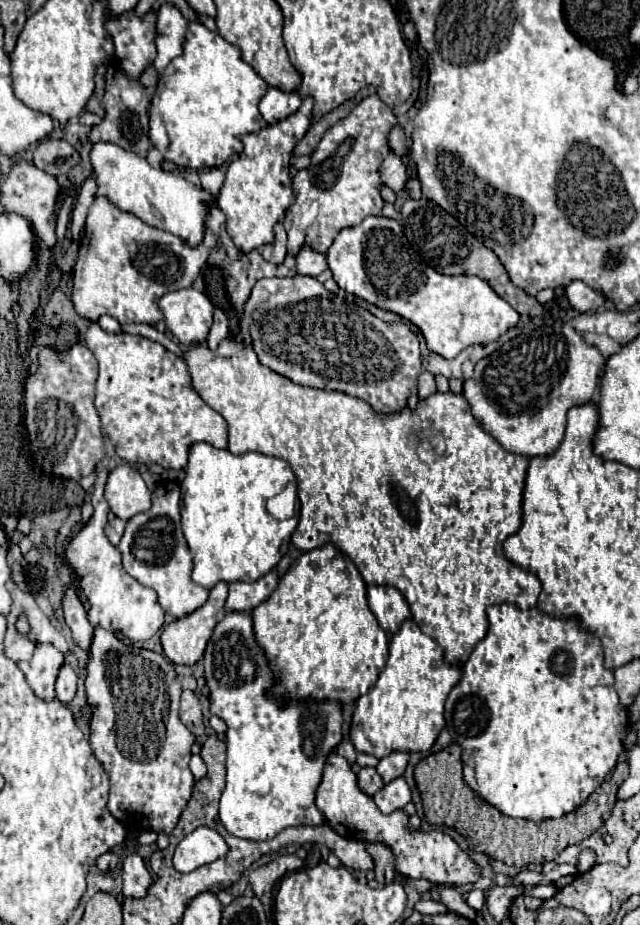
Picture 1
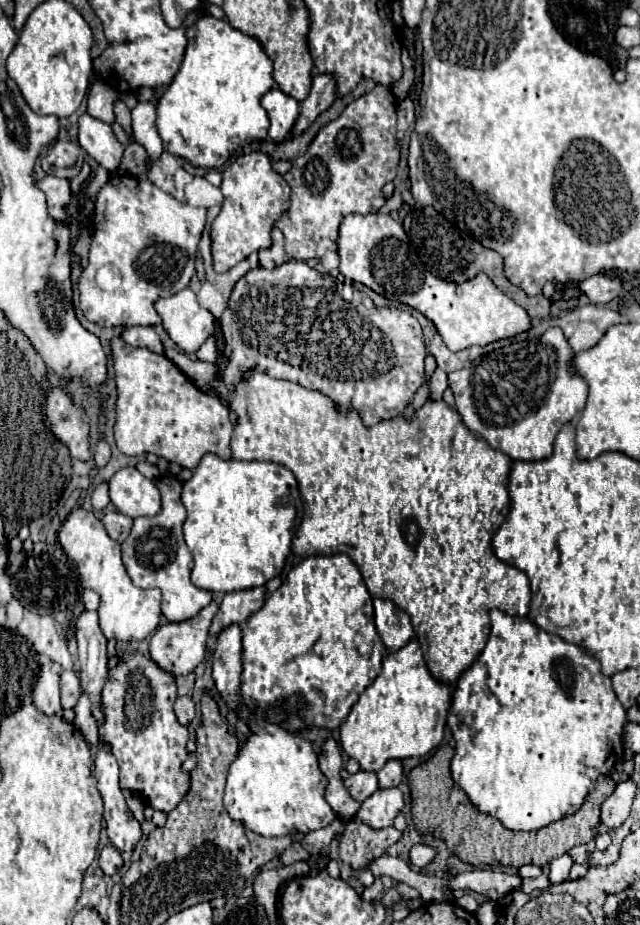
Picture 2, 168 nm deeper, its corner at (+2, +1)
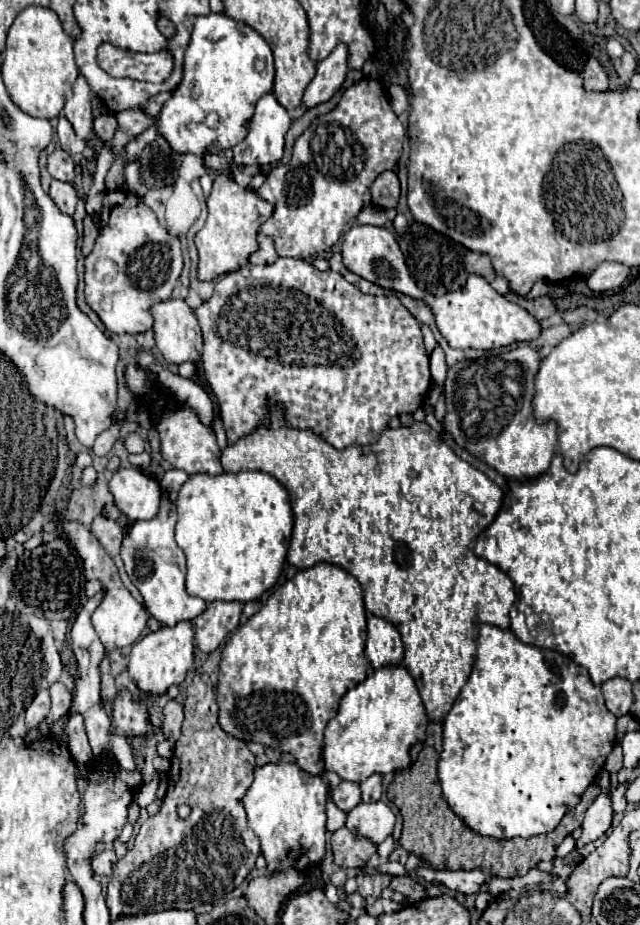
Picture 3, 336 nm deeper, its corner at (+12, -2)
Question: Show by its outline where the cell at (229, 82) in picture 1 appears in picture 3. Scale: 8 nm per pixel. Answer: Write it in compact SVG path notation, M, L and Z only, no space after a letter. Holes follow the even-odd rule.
M210 13L206 17L194 17L194 29L184 55L184 75L172 97L162 105L156 117L158 135L170 143L174 153L194 153L206 157L208 153L222 153L238 145L246 135L246 123L254 117L256 101L272 91L274 83L274 61L268 43L246 23L238 23L224 13Z

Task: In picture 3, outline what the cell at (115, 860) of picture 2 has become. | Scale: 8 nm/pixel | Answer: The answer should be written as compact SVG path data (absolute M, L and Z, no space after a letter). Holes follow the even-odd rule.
M104 849L102 853L92 857L92 871L96 875L112 875L112 867L116 863L116 855L112 849Z

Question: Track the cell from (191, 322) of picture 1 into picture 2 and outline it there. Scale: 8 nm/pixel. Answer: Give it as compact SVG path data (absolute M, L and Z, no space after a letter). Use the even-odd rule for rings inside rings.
M190 288L156 302L156 312L172 342L184 352L196 352L216 330L216 318L198 304Z

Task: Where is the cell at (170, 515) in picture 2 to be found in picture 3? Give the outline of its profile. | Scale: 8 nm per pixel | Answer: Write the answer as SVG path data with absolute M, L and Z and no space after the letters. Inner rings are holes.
M162 497L158 515L150 521L136 521L128 529L128 535L124 537L122 549L120 549L120 559L124 563L124 569L132 579L132 583L136 585L136 589L142 593L148 613L168 627L174 627L178 621L184 621L184 619L192 621L206 609L204 599L192 597L184 589L186 559L182 549L178 549L174 541L176 521L178 521L176 505L168 497Z

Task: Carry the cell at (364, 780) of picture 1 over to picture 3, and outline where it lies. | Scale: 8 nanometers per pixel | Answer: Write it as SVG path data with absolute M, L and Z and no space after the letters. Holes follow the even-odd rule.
M342 781L338 787L332 789L332 799L342 811L350 811L360 803L360 785L354 781Z

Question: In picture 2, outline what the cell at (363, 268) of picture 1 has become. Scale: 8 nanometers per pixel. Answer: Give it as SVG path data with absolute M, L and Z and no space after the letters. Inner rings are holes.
M388 214L346 216L340 226L338 254L340 272L346 278L370 286L388 300L396 300L420 310L436 324L446 346L454 352L474 344L486 346L532 328L528 312L508 298L498 286L494 286L486 274L478 274L462 284L444 282L432 276L424 264L418 264L418 256L410 246L402 224L392 220Z

